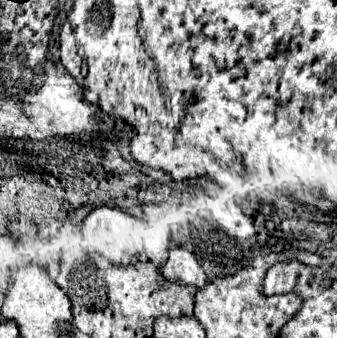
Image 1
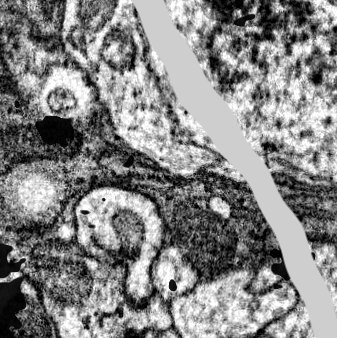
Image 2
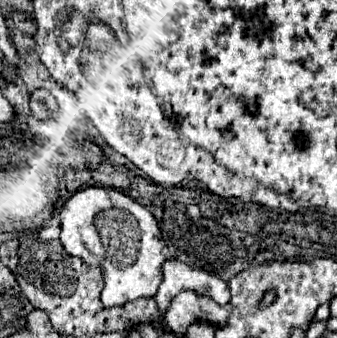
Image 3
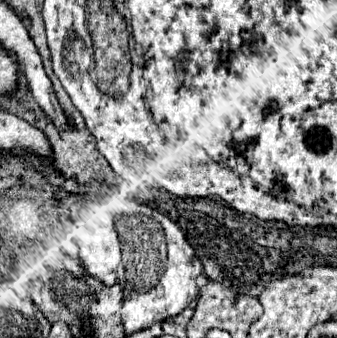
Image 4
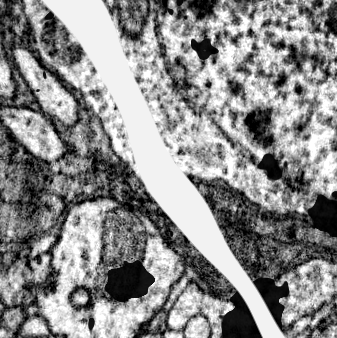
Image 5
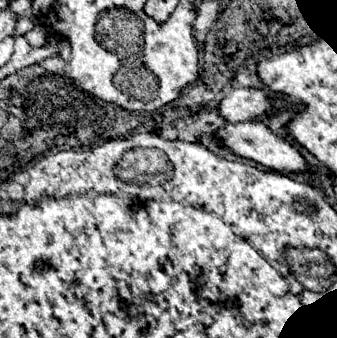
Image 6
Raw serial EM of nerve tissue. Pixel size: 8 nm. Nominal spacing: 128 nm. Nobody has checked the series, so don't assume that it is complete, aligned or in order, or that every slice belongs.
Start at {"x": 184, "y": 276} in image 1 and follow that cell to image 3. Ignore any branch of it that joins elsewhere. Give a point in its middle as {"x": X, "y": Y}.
{"x": 178, "y": 276}

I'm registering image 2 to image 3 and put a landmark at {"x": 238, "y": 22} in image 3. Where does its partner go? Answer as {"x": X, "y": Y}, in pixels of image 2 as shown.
{"x": 263, "y": 18}

